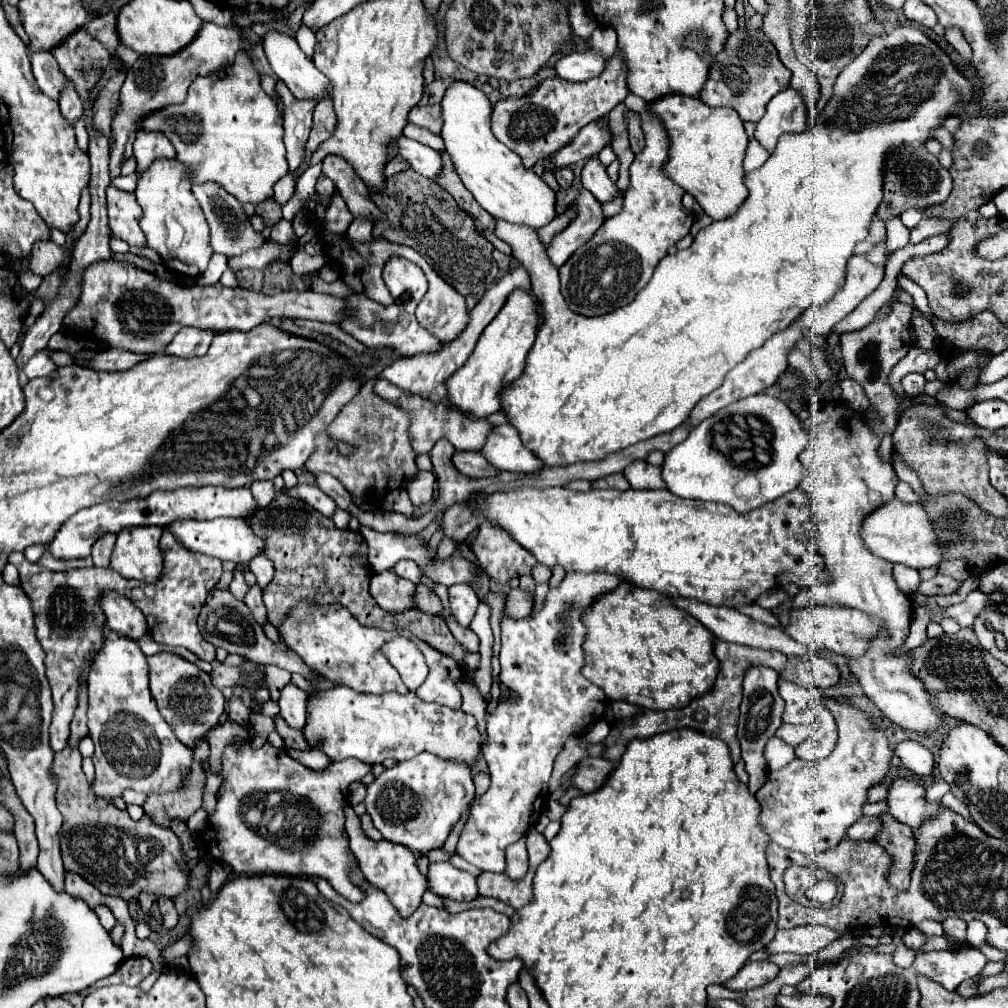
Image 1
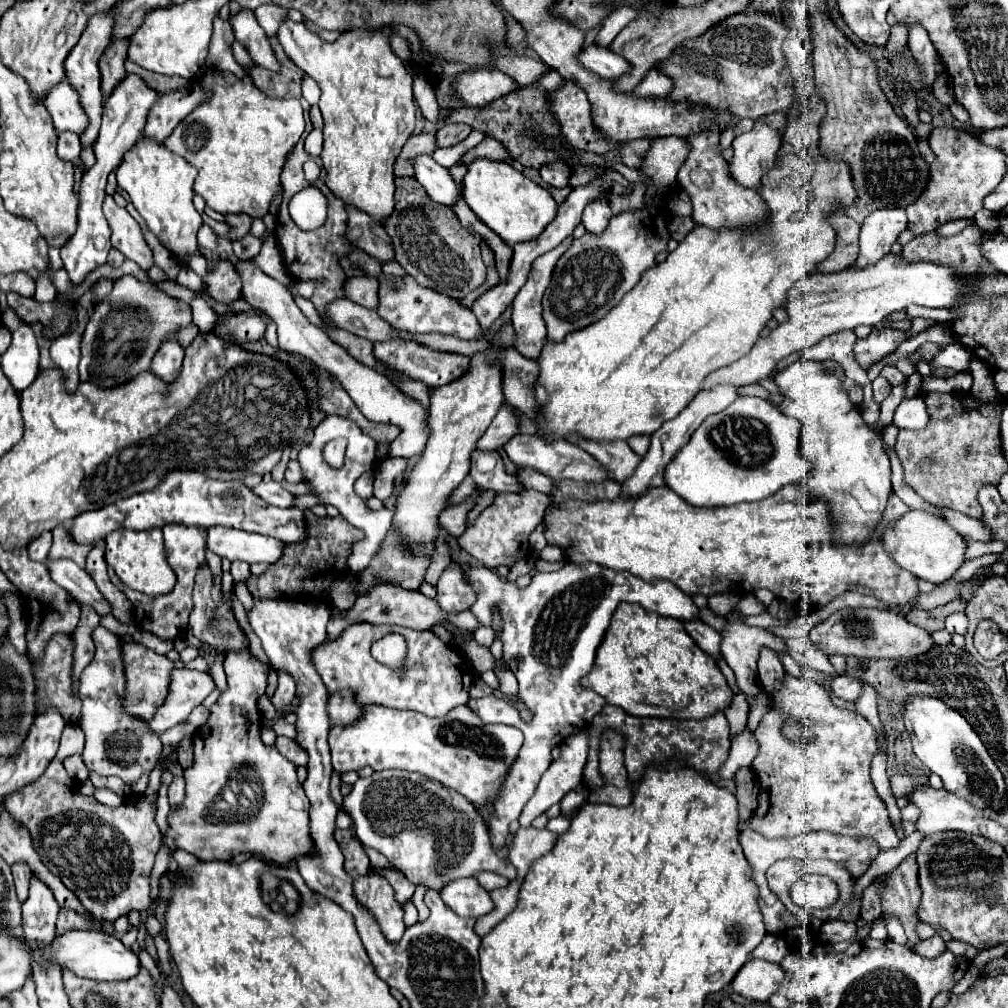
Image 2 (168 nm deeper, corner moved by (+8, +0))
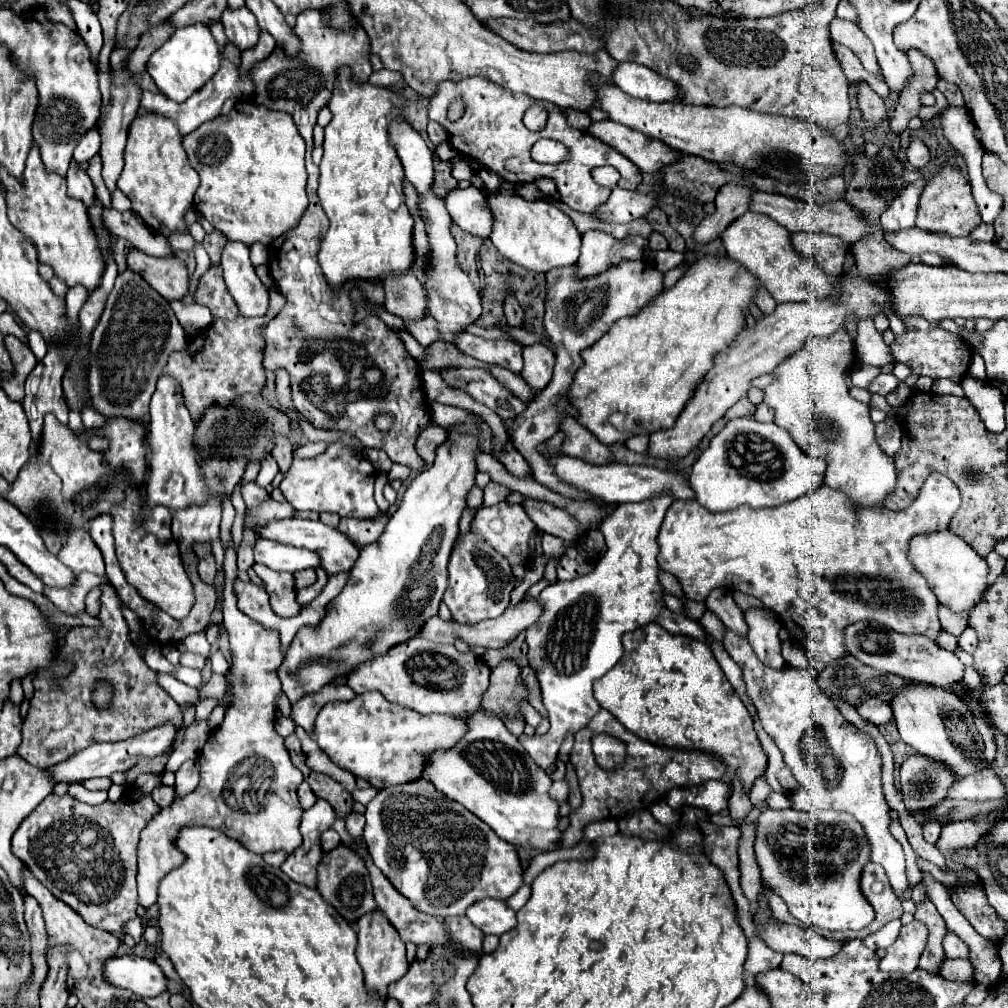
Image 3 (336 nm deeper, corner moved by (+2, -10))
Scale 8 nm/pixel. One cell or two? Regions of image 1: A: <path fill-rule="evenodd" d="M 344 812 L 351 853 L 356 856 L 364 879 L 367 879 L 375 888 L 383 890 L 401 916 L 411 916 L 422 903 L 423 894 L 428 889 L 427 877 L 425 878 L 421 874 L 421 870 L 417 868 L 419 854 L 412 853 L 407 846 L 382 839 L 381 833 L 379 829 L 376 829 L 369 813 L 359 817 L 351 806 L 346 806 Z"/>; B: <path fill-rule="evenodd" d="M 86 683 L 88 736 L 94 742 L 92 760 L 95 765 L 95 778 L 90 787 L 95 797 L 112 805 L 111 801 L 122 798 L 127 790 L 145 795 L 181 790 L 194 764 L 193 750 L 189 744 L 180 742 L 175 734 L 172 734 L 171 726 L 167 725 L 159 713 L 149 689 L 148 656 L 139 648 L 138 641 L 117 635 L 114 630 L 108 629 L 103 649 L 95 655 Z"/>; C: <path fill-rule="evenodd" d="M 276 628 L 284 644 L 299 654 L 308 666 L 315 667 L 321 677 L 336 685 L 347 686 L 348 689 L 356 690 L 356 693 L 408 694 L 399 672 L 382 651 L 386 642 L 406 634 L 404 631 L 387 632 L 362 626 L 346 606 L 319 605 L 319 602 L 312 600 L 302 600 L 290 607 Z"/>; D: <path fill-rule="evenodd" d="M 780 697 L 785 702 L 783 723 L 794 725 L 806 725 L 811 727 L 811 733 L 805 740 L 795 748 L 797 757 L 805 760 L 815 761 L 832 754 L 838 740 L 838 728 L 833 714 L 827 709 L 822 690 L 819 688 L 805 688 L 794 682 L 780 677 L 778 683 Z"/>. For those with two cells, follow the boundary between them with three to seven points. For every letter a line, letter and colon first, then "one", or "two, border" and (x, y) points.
A: two, border (360, 817), (359, 822), (363, 832), (372, 840), (382, 839)
B: one
C: one
D: one

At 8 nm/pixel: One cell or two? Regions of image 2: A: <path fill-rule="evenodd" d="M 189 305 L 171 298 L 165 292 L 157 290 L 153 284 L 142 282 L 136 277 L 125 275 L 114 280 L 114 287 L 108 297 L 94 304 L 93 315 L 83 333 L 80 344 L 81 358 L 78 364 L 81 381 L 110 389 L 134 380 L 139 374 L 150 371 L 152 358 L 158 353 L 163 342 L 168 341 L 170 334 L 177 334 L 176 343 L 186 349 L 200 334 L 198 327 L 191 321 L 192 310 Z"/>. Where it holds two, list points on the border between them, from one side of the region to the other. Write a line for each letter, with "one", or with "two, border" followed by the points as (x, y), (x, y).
A: one

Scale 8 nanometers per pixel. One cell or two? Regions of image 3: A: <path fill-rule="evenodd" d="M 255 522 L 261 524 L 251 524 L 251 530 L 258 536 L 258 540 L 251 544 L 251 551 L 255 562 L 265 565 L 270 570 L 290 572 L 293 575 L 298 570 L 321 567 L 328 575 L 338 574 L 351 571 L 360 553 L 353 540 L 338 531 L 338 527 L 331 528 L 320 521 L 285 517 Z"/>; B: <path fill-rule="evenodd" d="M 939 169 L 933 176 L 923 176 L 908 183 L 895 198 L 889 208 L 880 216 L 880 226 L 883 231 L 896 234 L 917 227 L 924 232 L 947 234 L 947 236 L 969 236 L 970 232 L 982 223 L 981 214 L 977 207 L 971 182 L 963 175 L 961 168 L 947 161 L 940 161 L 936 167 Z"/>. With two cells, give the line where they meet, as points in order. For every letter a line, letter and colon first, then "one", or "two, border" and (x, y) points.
A: two, border (258, 539), (272, 539), (289, 546), (314, 551), (317, 554), (320, 566)
B: two, border (927, 176), (917, 202), (915, 226)

